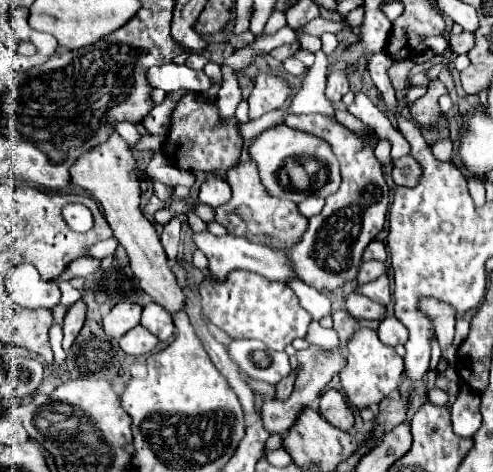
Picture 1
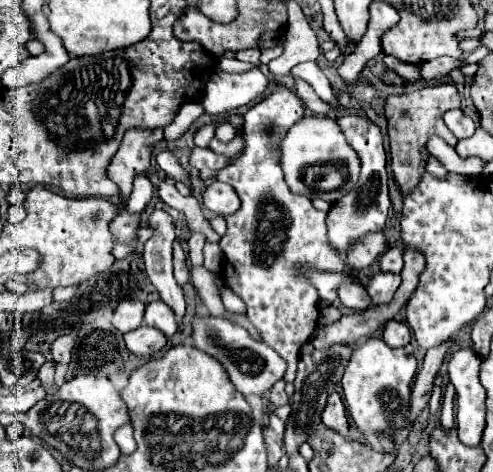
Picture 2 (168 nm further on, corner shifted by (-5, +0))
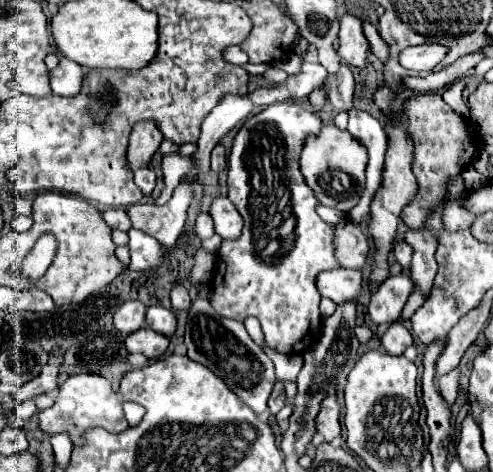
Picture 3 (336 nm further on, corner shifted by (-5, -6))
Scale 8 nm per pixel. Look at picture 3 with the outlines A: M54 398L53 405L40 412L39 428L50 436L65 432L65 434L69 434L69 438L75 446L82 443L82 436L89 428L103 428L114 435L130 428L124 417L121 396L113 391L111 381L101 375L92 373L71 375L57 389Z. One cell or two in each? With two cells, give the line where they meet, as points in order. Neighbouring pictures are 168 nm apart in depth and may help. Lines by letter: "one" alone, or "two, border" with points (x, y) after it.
A: one

